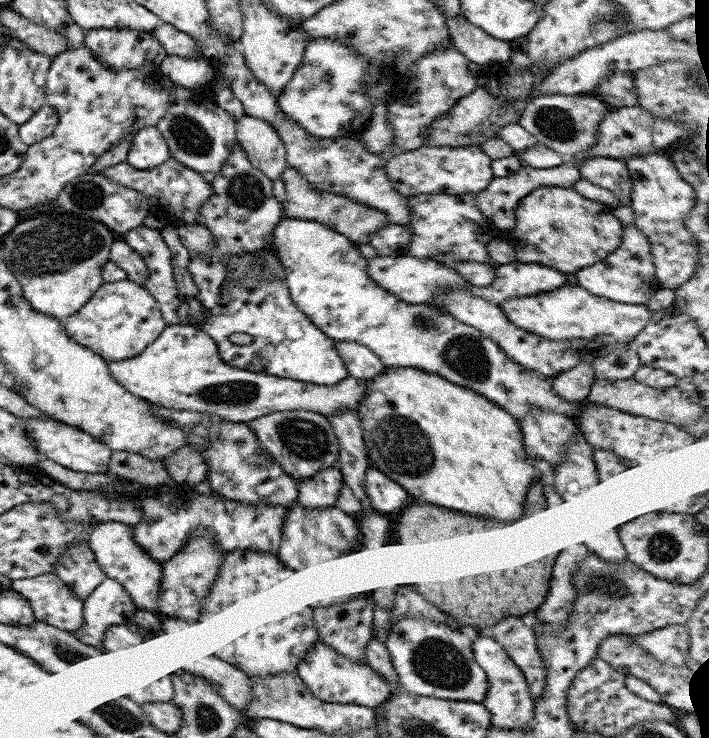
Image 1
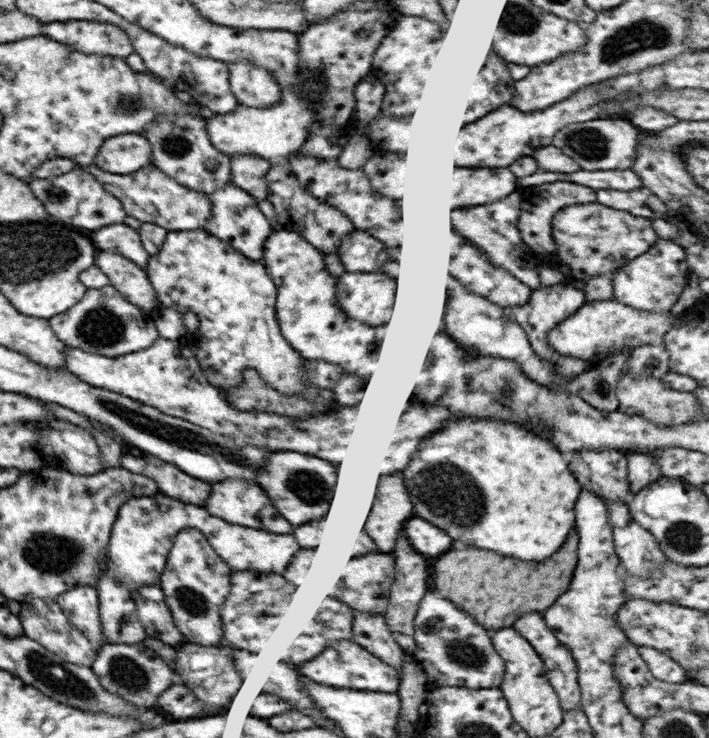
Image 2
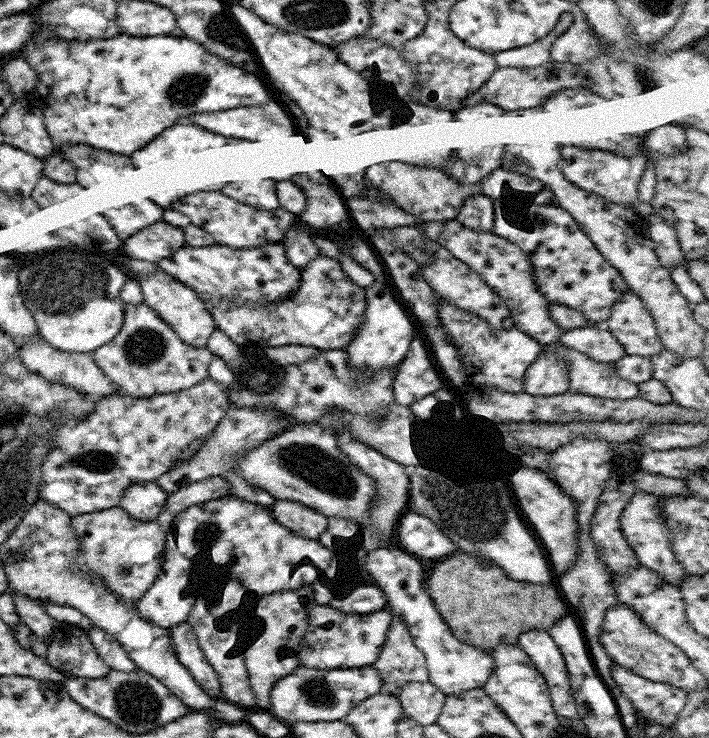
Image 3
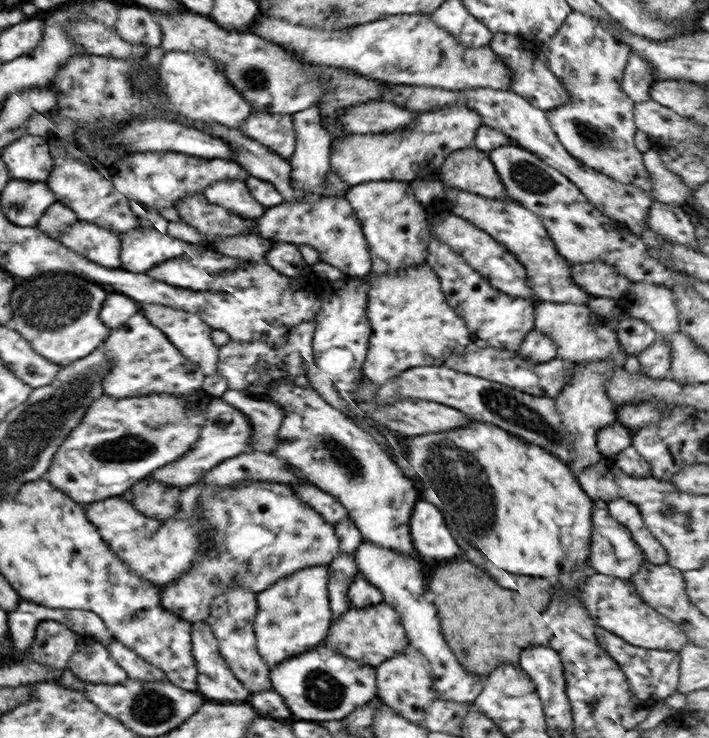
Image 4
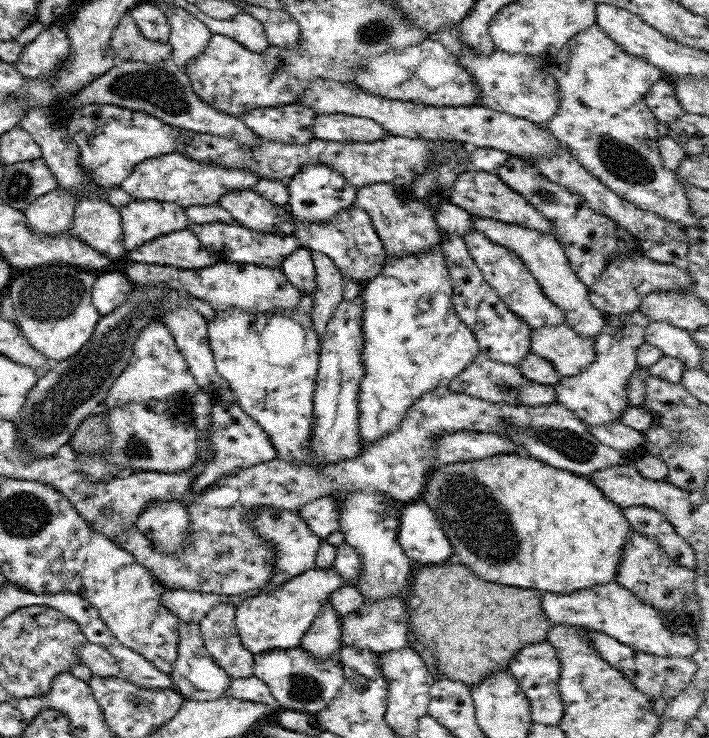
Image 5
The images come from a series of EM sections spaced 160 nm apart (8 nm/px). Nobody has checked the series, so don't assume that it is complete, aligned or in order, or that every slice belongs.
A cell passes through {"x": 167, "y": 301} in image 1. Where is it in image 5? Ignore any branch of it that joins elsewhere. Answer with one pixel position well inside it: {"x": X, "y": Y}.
{"x": 143, "y": 222}

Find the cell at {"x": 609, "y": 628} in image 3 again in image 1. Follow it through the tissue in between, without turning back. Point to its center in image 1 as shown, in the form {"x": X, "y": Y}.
{"x": 669, "y": 644}

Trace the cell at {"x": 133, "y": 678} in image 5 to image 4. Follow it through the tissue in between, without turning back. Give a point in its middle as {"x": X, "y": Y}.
{"x": 140, "y": 670}

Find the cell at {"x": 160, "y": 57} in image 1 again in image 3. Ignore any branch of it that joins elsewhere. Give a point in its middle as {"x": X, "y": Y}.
{"x": 139, "y": 18}

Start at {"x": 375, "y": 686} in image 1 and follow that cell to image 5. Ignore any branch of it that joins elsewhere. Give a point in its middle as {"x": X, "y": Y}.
{"x": 301, "y": 684}

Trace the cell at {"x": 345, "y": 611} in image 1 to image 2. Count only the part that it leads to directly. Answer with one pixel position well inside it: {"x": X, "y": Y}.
{"x": 372, "y": 632}

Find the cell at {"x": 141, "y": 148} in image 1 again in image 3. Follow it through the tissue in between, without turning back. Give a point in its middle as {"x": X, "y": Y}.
{"x": 180, "y": 146}

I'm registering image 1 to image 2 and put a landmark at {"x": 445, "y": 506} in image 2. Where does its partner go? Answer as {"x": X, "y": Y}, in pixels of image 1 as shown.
{"x": 407, "y": 464}

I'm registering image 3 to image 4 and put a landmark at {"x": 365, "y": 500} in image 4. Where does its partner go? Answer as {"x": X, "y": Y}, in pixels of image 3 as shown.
{"x": 359, "y": 516}

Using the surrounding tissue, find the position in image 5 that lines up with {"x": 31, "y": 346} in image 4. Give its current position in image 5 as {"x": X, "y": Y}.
{"x": 31, "y": 333}

